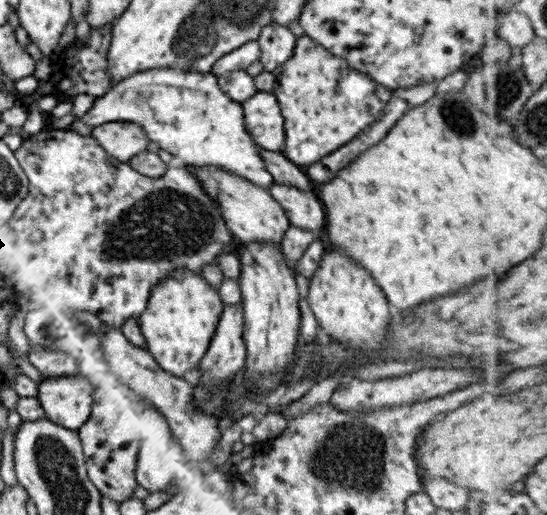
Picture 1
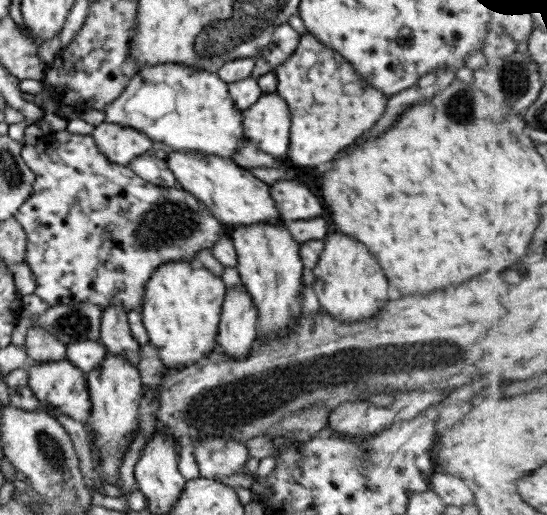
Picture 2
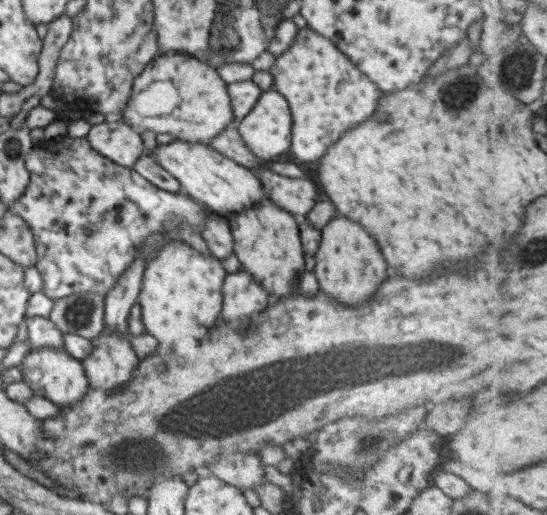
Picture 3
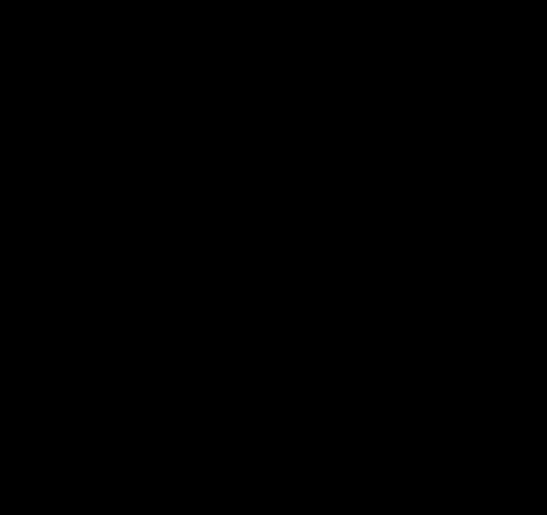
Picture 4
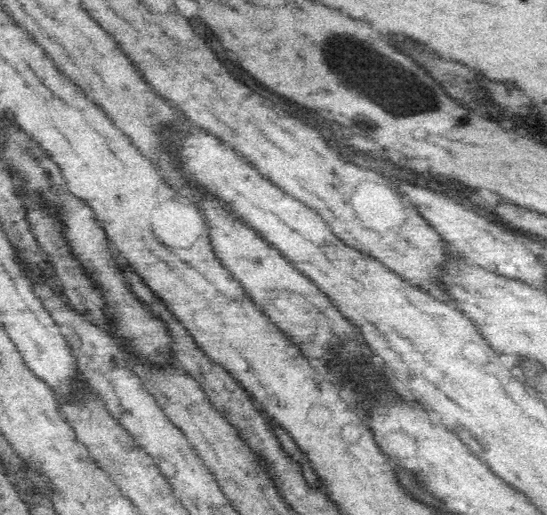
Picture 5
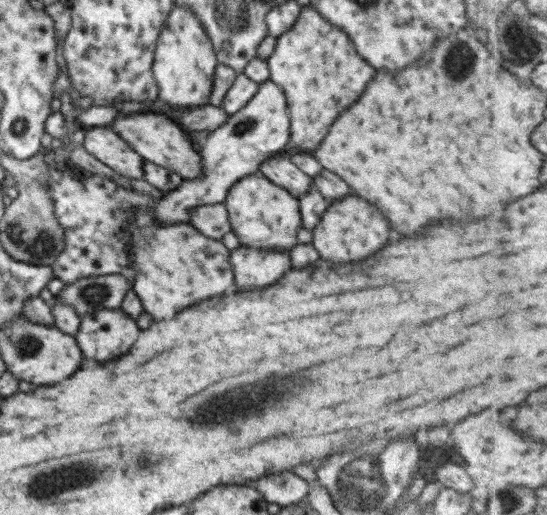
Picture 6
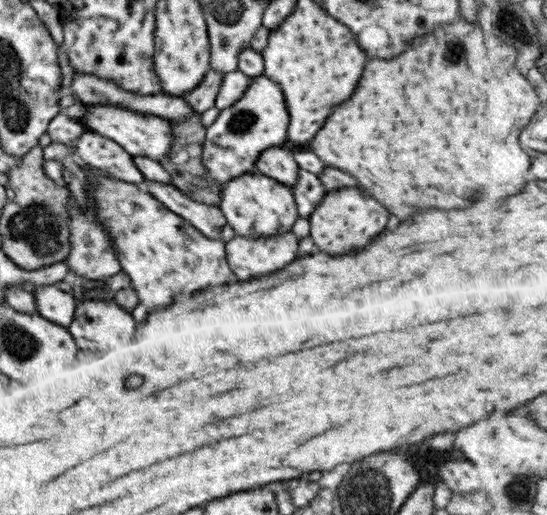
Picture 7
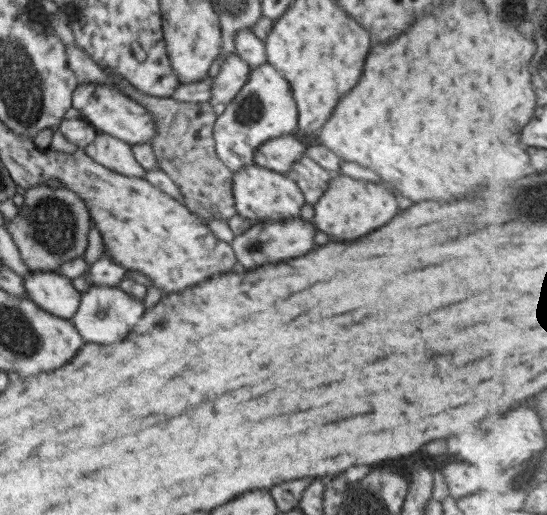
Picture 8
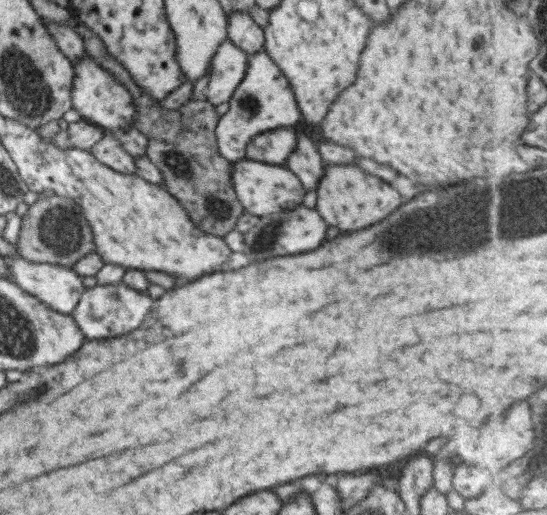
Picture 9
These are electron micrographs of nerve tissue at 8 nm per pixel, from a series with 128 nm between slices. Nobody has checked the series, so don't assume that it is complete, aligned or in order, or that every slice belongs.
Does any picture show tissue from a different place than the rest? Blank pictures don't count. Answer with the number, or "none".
5

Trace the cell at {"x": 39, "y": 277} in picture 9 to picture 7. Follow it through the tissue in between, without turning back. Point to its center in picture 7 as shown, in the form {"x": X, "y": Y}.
{"x": 52, "y": 303}

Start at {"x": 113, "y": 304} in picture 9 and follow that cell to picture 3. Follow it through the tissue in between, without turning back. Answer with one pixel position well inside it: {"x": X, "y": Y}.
{"x": 110, "y": 364}

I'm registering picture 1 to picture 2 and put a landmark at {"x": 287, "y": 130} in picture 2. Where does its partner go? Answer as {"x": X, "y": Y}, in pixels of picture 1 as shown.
{"x": 283, "y": 126}

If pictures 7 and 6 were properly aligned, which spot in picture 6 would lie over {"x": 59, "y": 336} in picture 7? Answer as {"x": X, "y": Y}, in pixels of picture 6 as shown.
{"x": 64, "y": 335}

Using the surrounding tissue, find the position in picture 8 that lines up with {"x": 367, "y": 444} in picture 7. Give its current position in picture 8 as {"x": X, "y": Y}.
{"x": 362, "y": 445}

